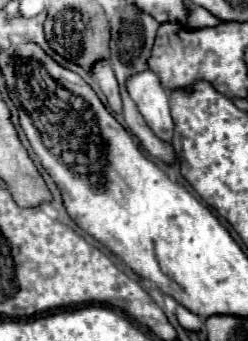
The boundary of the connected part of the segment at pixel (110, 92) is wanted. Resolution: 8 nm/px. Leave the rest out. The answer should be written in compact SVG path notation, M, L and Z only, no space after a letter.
M98 60L92 64L92 76L96 78L100 90L104 92L104 96L108 98L108 104L114 112L120 112L122 108L122 100L120 100L120 92L118 92L118 82L116 76L110 68L108 60Z

